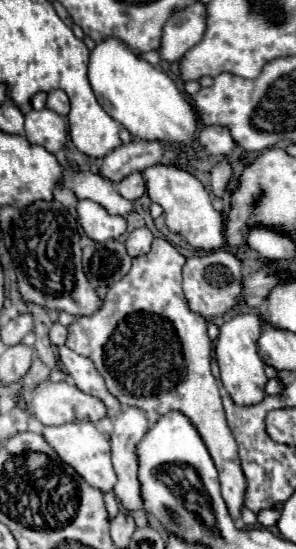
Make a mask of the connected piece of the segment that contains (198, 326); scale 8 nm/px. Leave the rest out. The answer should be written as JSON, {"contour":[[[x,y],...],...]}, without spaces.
{"contour":[[[154,238],[152,250],[144,256],[132,258],[130,272],[116,282],[112,288],[108,288],[102,306],[90,314],[80,316],[68,326],[68,340],[66,346],[74,350],[80,356],[86,356],[94,362],[98,374],[104,378],[108,392],[122,404],[122,406],[134,406],[140,408],[148,422],[158,422],[164,414],[176,410],[184,414],[198,434],[202,436],[216,470],[220,474],[220,486],[222,486],[222,498],[226,500],[228,512],[232,518],[240,516],[242,500],[244,500],[244,488],[246,480],[240,472],[240,460],[238,460],[238,448],[236,440],[226,424],[220,388],[216,378],[210,372],[210,354],[212,354],[212,340],[208,336],[206,320],[192,312],[188,308],[188,302],[182,292],[182,266],[186,258],[164,238]]]}

